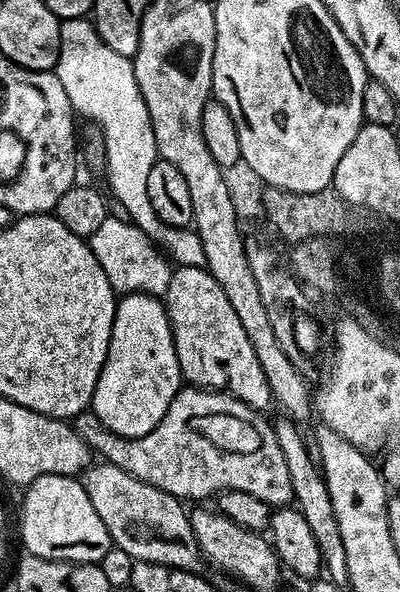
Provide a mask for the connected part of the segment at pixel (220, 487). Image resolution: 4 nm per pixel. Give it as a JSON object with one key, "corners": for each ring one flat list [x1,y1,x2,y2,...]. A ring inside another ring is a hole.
{"corners":[[193,386,183,387,172,398,172,402,168,406,168,410,164,414,164,418,160,418,160,422,148,434,137,436,136,438,126,438,118,436,112,430,108,430,104,426,104,422,100,422,100,418,96,418,93,411,87,410,73,417,72,423,76,434,80,434,80,438,84,438,84,442,89,445,91,451,98,455,108,464,120,466,128,474,132,474,136,478,140,478,144,482,148,482,152,486,156,486,160,490,164,490,168,494,178,497,183,502,191,502,190,500,198,500,194,502,202,502,205,496,210,498,217,497,219,492,227,492,228,490,244,490,244,494,256,494,256,498,260,498,266,504,271,506,286,506,291,503,294,491,292,490,292,482,288,478,288,466,284,463,284,454,280,450,280,442,276,442,276,434,274,433,273,423,268,419,265,420,263,413,257,408,248,406,242,400,237,400,234,396,227,396,224,392,216,392,213,390,203,390]]}

